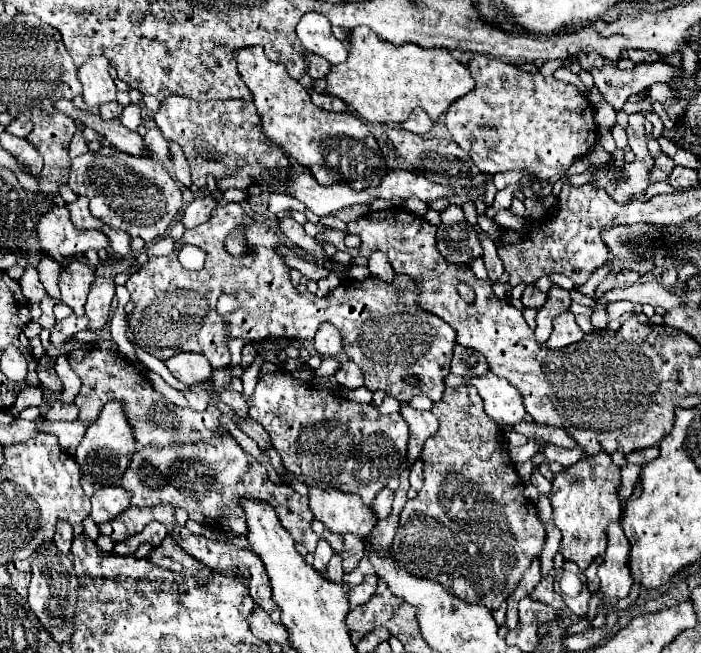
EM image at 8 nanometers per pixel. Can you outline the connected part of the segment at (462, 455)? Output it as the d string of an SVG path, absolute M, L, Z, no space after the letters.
M464 383L458 387L446 387L442 401L432 405L432 413L436 415L440 429L432 439L428 439L428 453L422 453L424 487L418 491L414 501L404 505L400 513L400 525L390 549L404 549L405 555L392 557L396 557L396 563L408 573L438 581L444 589L468 603L486 601L486 605L496 611L518 585L522 573L530 567L530 561L540 555L546 531L538 513L526 509L530 503L522 495L524 485L520 483L516 467L504 445L502 429L486 415L482 397L478 397L474 385Z

